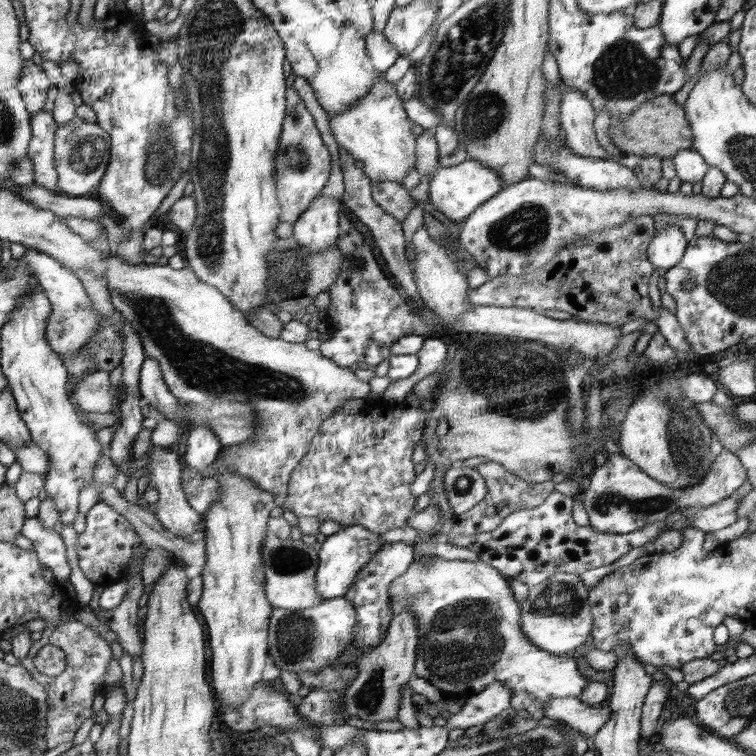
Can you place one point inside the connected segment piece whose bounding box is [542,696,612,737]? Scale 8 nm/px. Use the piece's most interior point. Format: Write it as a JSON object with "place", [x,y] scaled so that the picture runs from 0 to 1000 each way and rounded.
{"place":[776,951]}

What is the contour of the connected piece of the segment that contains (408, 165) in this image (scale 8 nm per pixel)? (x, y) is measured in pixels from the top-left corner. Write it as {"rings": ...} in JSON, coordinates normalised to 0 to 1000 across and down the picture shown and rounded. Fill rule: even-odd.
{"rings":[[[503,99],[493,107],[488,122],[455,147],[434,155],[437,172],[448,193],[470,212],[481,216],[484,233],[492,241],[517,238],[534,241],[540,225],[548,222],[550,180],[542,175],[542,159],[534,148],[532,130],[524,124],[524,111]]]}

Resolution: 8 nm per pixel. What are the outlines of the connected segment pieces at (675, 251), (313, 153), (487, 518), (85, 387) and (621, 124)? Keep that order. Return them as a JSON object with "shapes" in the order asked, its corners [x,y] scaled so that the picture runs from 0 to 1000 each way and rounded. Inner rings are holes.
{"shapes":[[[[881,299],[865,307],[865,315],[858,323],[857,341],[872,356],[890,356],[905,339],[910,325],[905,310],[897,299]]],[[[399,134],[377,153],[377,164],[372,175],[372,193],[368,194],[365,202],[362,243],[366,245],[366,259],[373,272],[370,294],[392,295],[392,291],[397,290],[405,278],[409,278],[410,269],[431,246],[437,228],[437,201],[423,181],[423,172],[415,163],[415,155]]],[[[643,608],[627,619],[643,634],[643,646],[647,647],[647,651],[642,661],[638,661],[638,665],[634,665],[620,677],[603,683],[597,700],[597,704],[603,708],[626,709],[638,704],[652,704],[659,696],[664,694],[664,690],[677,677],[714,671],[728,652],[735,648],[730,632],[722,638],[700,639],[672,624],[663,614],[656,611]]],[[[132,489],[132,492],[122,493],[116,500],[101,507],[98,515],[90,515],[90,517],[94,533],[111,545],[143,546],[159,538],[159,519],[156,519],[156,512],[149,513],[146,505],[146,492]]],[[[889,126],[870,127],[841,143],[825,160],[810,160],[807,183],[813,193],[828,205],[870,206],[888,210],[902,198],[917,193],[917,172],[902,139],[897,139]]]]}

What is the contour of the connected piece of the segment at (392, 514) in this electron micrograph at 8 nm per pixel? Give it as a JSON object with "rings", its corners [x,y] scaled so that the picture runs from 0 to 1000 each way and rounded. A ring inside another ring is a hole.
{"rings":[[[558,537],[542,542],[513,540],[505,550],[455,548],[454,542],[444,545],[425,561],[425,569],[415,577],[409,598],[384,630],[382,656],[373,669],[374,676],[386,673],[393,685],[407,683],[421,685],[425,690],[439,688],[454,696],[479,694],[500,708],[530,698],[537,685],[544,685],[550,664],[550,656],[542,653],[549,618],[545,614],[545,598],[558,577],[561,553],[563,544]]]}

